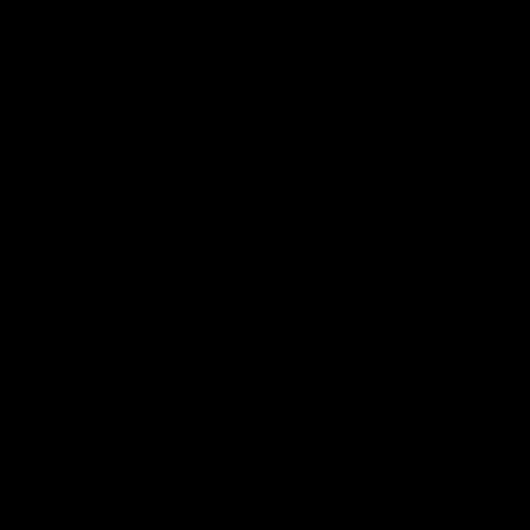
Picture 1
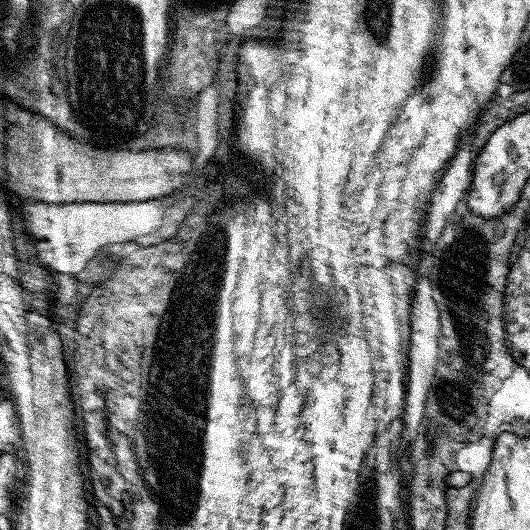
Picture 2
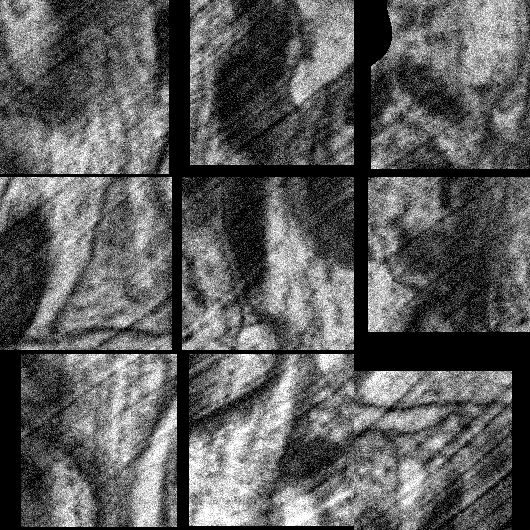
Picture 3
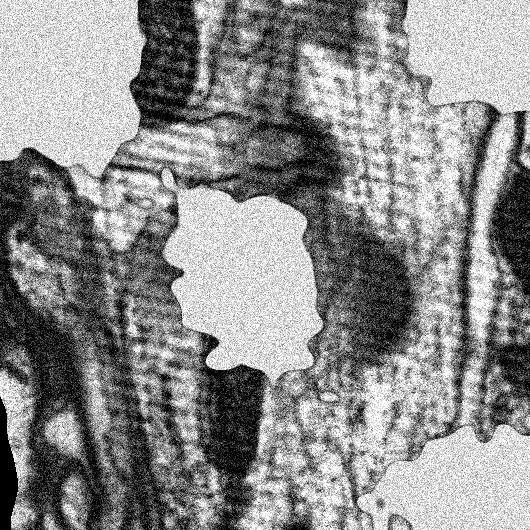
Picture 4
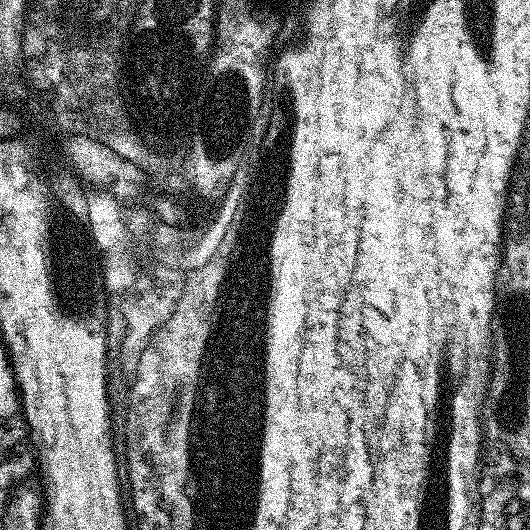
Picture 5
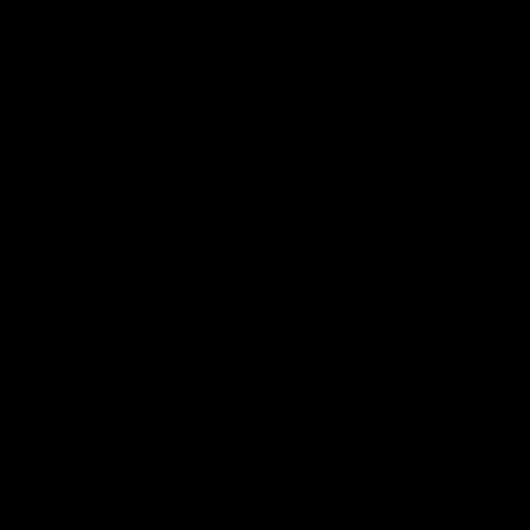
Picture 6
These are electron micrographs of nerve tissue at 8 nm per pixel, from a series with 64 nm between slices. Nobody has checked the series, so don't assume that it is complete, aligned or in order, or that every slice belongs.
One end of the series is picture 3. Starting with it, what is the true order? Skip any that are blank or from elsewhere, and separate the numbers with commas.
3, 4, 2, 5

